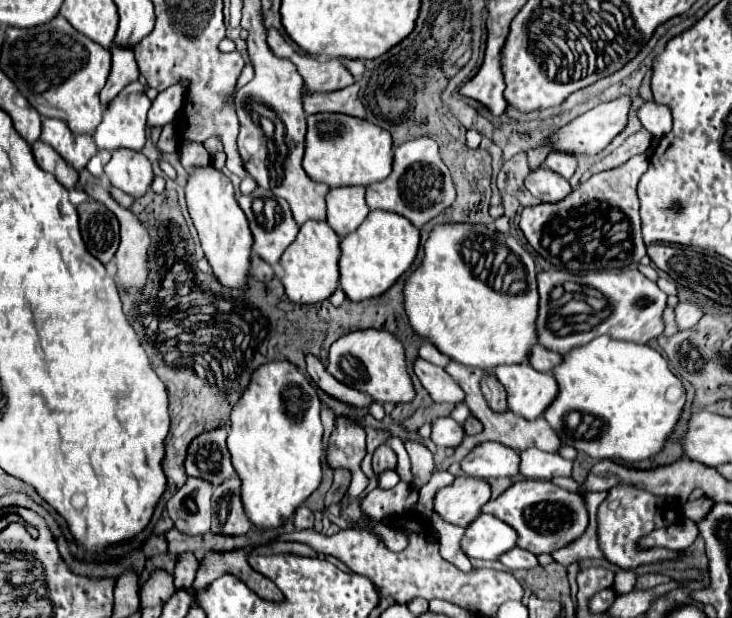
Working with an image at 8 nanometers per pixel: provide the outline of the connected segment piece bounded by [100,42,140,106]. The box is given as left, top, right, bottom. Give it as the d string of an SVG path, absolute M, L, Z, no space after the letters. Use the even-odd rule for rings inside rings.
M112 42L110 44L110 54L112 54L112 72L108 76L106 86L100 92L100 100L102 100L104 106L114 98L114 94L118 94L126 84L138 80L138 76L140 76L132 50Z

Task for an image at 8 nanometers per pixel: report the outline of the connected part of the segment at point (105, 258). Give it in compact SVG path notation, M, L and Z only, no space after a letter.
M86 200L78 206L80 214L80 232L86 242L86 248L92 256L96 256L102 264L108 264L120 242L118 220L116 216L100 202Z

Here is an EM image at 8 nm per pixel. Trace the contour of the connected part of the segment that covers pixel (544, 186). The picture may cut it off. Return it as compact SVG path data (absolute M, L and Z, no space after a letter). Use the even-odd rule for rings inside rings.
M538 166L536 170L532 170L526 176L524 186L532 196L536 196L542 202L560 202L572 192L572 186L568 180L564 180L560 174L544 166Z

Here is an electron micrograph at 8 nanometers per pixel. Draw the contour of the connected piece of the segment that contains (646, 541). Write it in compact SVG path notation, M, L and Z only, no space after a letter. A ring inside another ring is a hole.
M684 520L682 524L660 528L648 534L648 538L640 538L640 548L668 548L668 550L686 550L698 536L698 528L692 520Z

